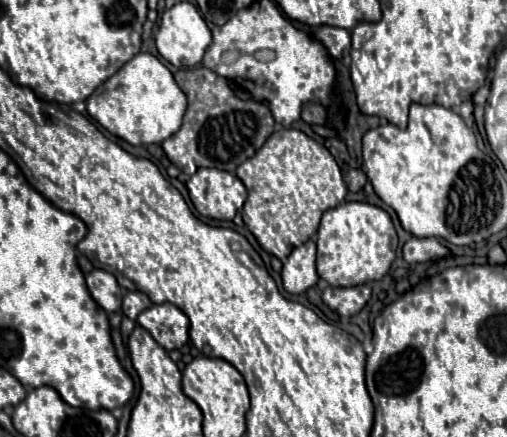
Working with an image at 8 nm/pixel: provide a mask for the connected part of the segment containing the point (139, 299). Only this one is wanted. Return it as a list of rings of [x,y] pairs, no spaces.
[[[128,292],[128,294],[124,296],[124,300],[122,300],[122,312],[124,312],[130,320],[136,320],[138,314],[140,314],[142,310],[150,308],[150,306],[152,306],[150,298],[148,298],[146,294],[142,294],[142,292]]]

